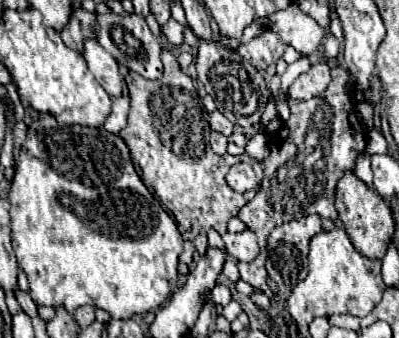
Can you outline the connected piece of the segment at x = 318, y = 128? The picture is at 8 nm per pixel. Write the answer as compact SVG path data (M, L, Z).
M335 66L331 68L331 84L325 92L307 102L289 100L291 116L275 134L269 146L271 154L261 162L261 168L265 172L261 190L239 210L237 218L257 234L261 246L261 252L255 260L238 263L241 280L262 290L270 299L274 294L267 285L267 236L275 226L309 214L337 220L337 210L333 206L335 184L347 170L353 170L357 156L365 152L365 132L357 120L351 86L353 84L349 72Z

